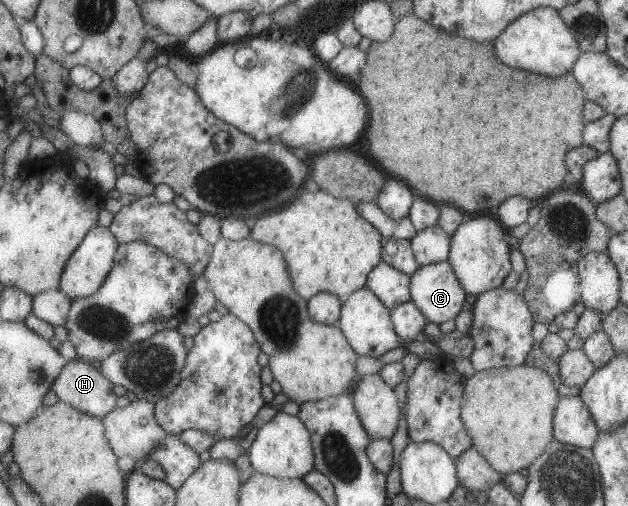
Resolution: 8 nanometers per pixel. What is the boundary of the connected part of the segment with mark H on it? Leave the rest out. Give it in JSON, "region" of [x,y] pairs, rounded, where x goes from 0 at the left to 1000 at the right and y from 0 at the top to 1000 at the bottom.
{"region":[[[123,708],[107,717],[83,769],[97,792],[162,828],[186,806],[183,761],[158,721]]]}

